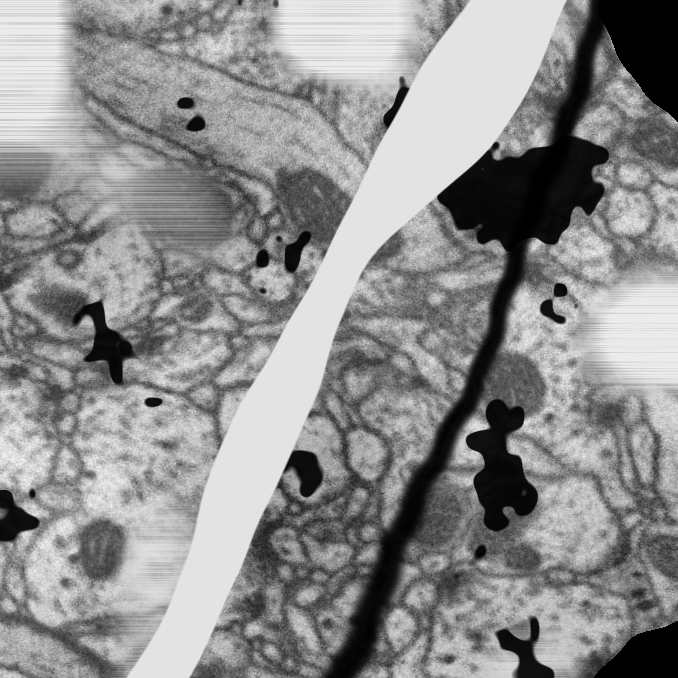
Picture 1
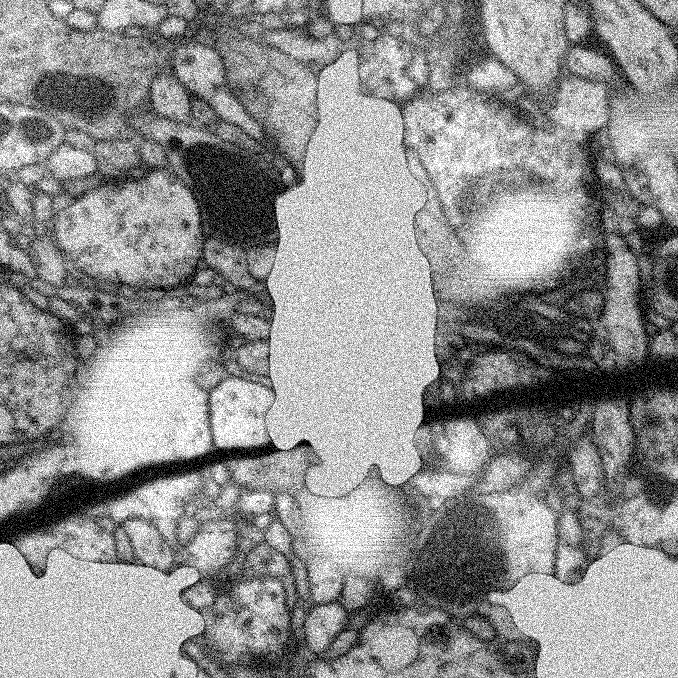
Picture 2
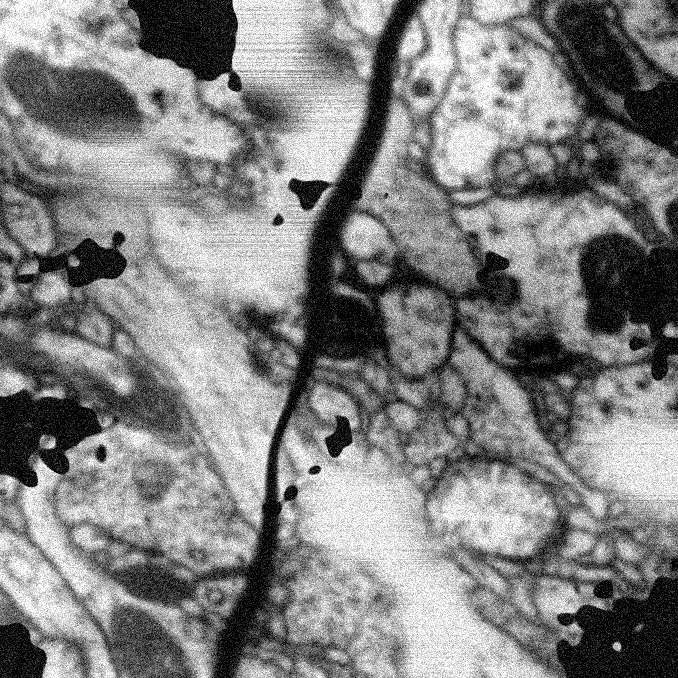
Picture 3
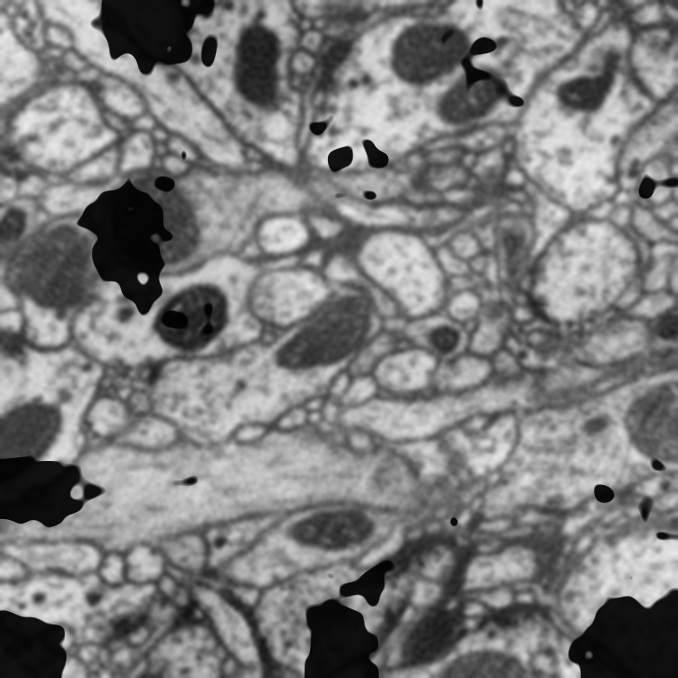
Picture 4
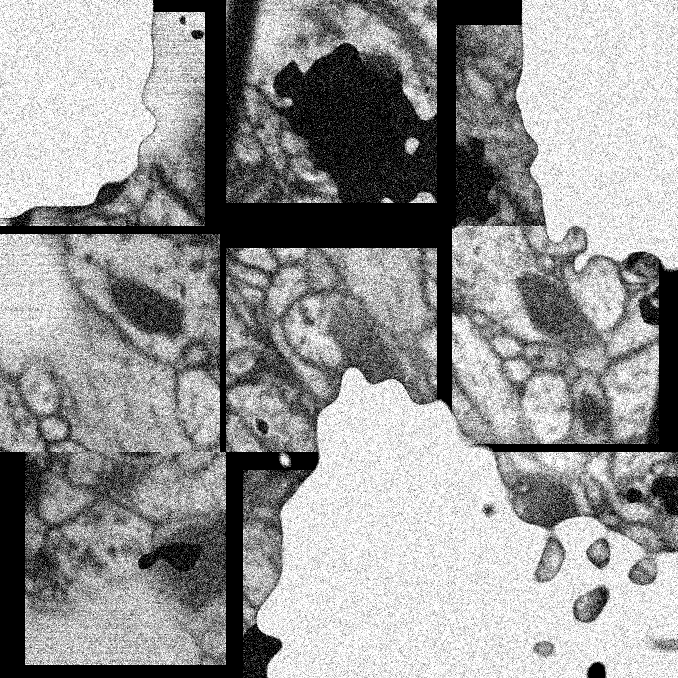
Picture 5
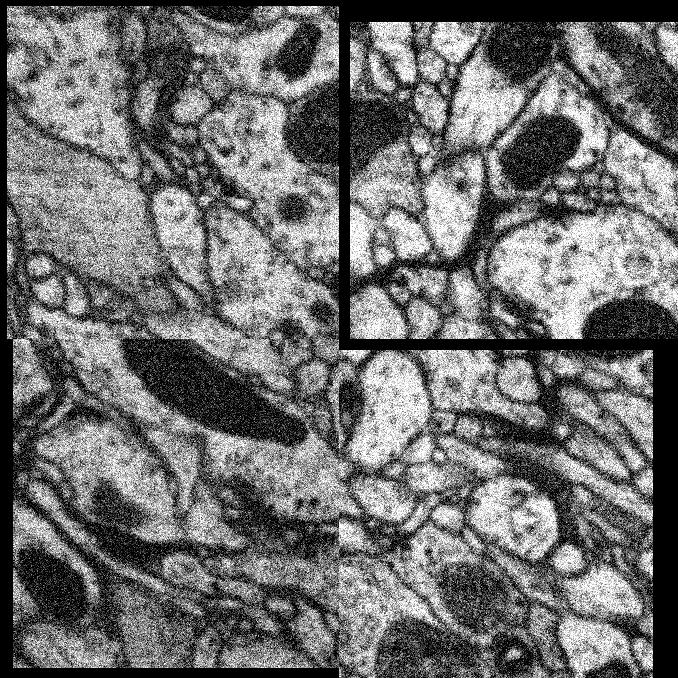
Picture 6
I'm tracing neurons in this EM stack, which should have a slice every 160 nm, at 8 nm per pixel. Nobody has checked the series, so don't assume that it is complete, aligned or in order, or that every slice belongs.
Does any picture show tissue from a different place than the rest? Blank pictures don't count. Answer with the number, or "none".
none

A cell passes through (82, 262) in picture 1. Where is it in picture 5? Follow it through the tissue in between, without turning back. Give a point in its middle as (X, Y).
(271, 570)

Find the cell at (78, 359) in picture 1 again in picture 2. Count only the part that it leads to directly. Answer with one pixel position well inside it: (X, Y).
(51, 267)

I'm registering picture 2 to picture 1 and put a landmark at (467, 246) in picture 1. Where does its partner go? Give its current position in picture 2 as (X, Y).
(462, 278)

